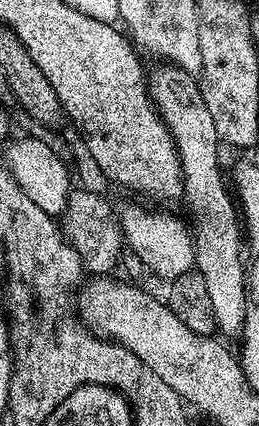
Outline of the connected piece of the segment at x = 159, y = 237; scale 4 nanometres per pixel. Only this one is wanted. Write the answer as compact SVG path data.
M125 204L119 208L121 235L124 243L141 259L141 264L149 272L154 272L162 282L179 278L179 274L194 271L197 250L194 237L184 224L165 212L148 212L137 204Z

